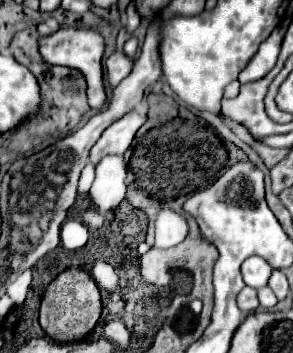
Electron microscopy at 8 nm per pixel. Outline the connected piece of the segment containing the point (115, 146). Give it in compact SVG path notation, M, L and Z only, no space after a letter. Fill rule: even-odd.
M132 110L124 118L116 120L112 126L108 126L104 130L102 138L90 150L90 160L94 164L98 164L98 160L102 156L108 156L108 154L124 154L130 148L132 138L136 136L136 132L140 130L140 126L144 122L146 122L146 114L140 114L136 110Z

